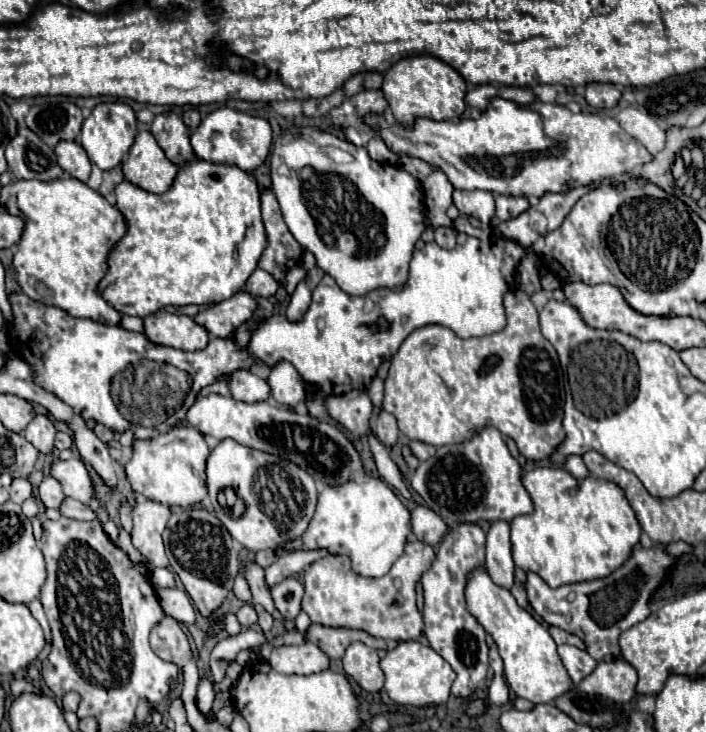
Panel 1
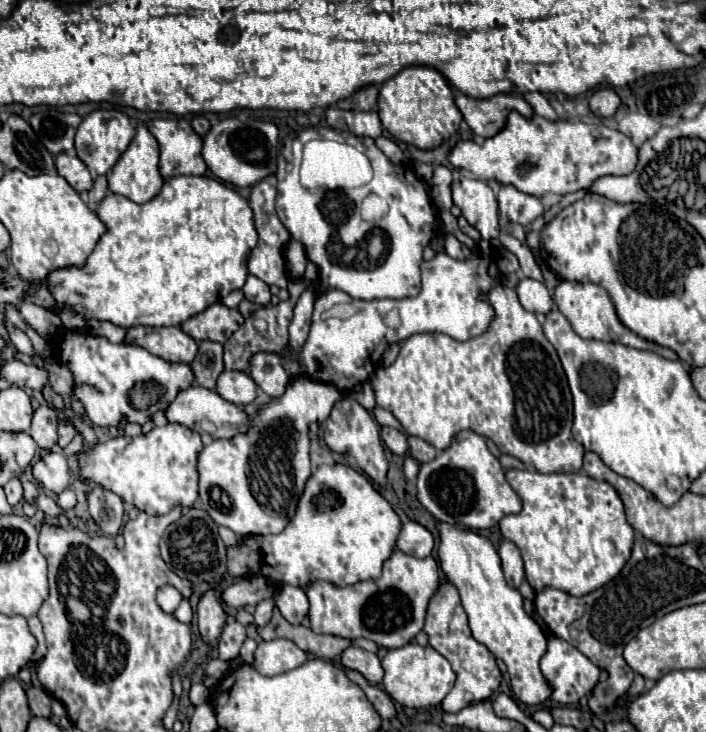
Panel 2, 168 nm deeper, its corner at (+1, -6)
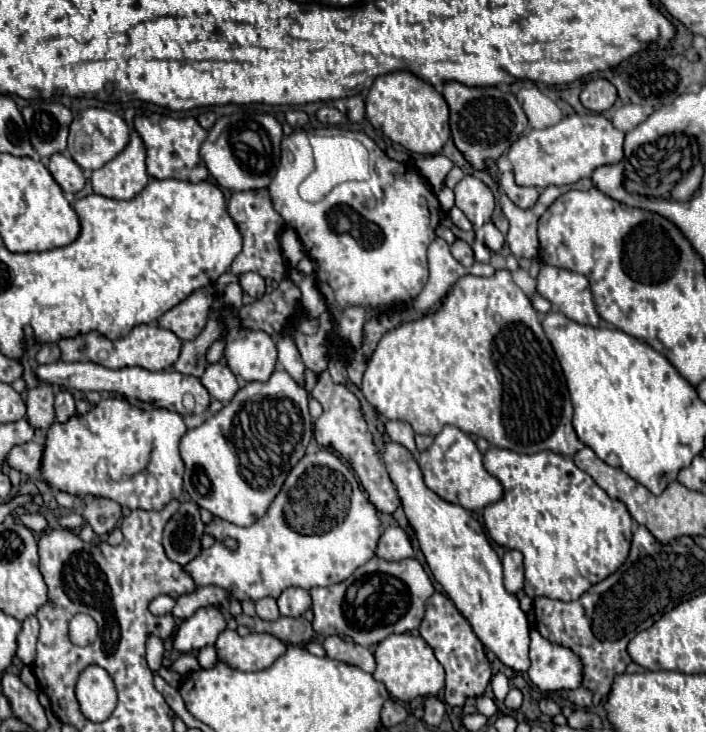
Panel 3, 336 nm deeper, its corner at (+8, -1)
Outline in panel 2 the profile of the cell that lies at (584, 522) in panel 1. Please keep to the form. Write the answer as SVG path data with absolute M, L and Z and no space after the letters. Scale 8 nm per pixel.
M508 470L506 472L508 484L516 490L516 494L522 498L522 512L510 514L500 520L502 536L510 542L514 542L522 554L526 580L530 586L538 592L544 586L552 586L558 590L564 590L572 596L584 596L600 586L604 586L608 580L612 580L622 566L626 564L632 542L634 542L634 530L626 522L624 504L608 482L594 480L586 474L540 474L536 470Z

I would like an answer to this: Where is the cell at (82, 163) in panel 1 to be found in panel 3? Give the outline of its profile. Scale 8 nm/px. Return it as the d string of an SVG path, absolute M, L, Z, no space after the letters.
M55 153L51 157L51 163L47 169L63 191L77 193L85 185L85 177L83 177L81 167L67 153Z

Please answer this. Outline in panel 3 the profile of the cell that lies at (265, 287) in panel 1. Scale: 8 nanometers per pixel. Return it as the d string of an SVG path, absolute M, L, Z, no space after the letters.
M245 273L245 275L241 275L239 283L241 283L243 291L249 293L251 297L255 297L255 299L259 299L265 293L265 281L257 273Z

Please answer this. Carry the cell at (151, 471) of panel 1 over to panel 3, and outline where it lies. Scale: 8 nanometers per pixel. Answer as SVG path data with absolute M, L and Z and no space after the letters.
M101 399L85 415L73 415L69 421L53 425L47 429L47 441L41 459L41 479L57 491L71 495L93 495L107 497L129 509L159 511L171 499L181 495L183 487L183 459L179 455L181 435L187 431L179 413L169 409L141 409L125 399Z

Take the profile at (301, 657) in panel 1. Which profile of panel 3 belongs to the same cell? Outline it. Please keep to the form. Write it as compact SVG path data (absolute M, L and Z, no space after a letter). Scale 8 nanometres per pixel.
M225 629L215 641L215 649L217 659L233 669L261 671L285 653L285 643L273 639L273 635L249 633L247 637L239 637L237 631Z

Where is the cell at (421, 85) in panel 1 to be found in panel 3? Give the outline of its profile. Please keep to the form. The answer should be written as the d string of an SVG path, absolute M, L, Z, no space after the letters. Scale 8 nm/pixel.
M397 71L377 77L365 97L365 105L369 123L413 153L437 155L449 139L449 107L443 95L413 73Z

